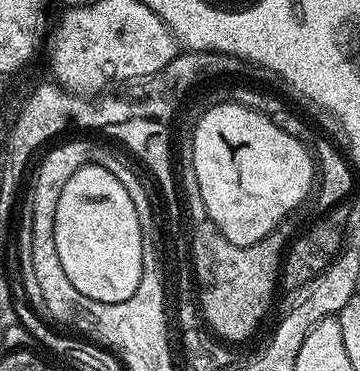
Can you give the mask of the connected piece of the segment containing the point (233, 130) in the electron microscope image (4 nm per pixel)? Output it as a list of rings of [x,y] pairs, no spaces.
[[[216,102],[215,107],[208,106],[203,116],[195,125],[195,135],[192,137],[192,159],[193,169],[196,170],[197,184],[200,185],[201,201],[204,202],[208,217],[215,223],[215,228],[225,236],[233,245],[253,245],[261,241],[270,231],[282,223],[291,211],[302,206],[304,199],[310,193],[311,184],[314,181],[314,165],[312,163],[311,152],[308,144],[303,144],[304,140],[298,135],[291,135],[287,132],[286,126],[275,124],[276,120],[270,115],[262,115],[259,111],[254,111],[248,107],[242,107],[236,103]]]

